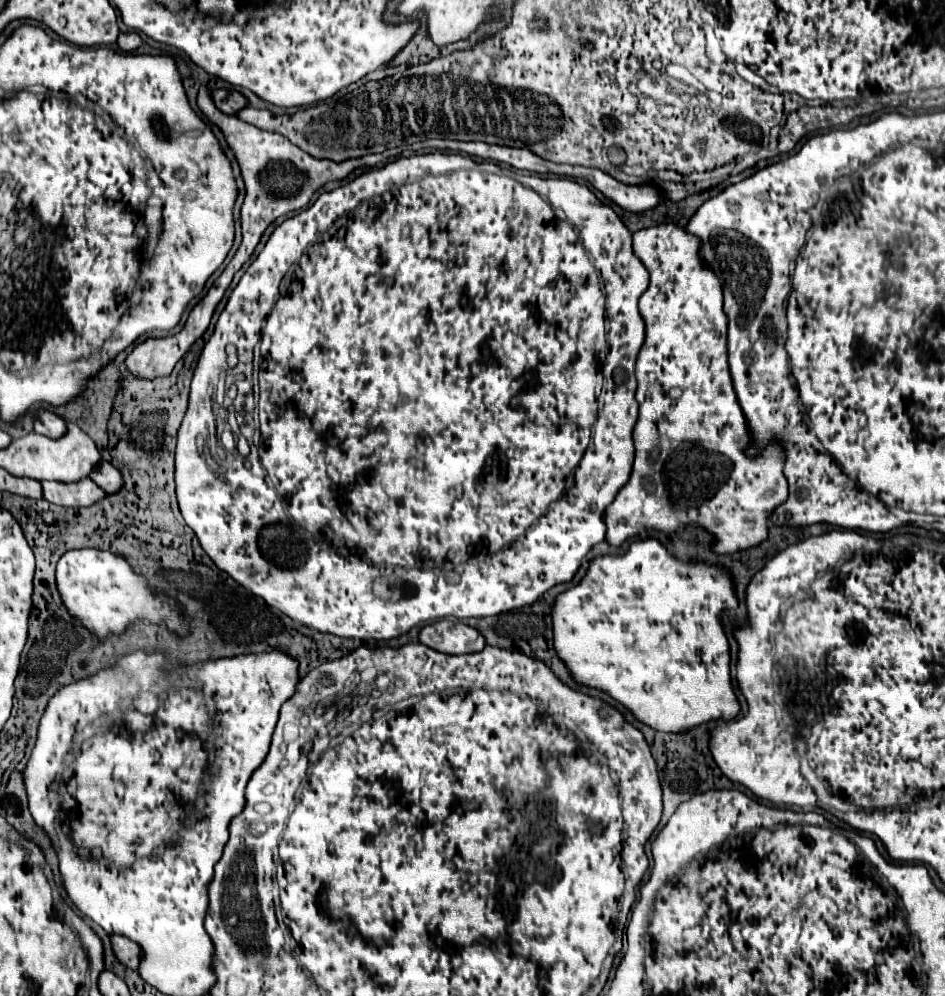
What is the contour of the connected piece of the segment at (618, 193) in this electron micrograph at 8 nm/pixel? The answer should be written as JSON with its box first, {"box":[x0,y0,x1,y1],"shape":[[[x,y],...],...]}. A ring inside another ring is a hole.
{"box":[580,168,660,212],"shape":[[[580,168],[580,178],[588,180],[588,184],[592,184],[598,192],[602,192],[608,200],[612,200],[614,204],[630,212],[644,212],[660,204],[660,198],[658,198],[660,192],[652,184],[626,186],[596,168]]]}

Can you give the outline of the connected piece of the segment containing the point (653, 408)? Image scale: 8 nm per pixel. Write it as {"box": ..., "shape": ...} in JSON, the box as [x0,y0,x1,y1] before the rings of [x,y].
{"box":[606,224,788,554],"shape":[[[658,224],[634,232],[634,252],[650,272],[650,286],[640,296],[646,340],[636,360],[636,400],[640,404],[640,416],[632,434],[636,458],[630,480],[606,508],[606,538],[612,546],[620,546],[644,526],[674,532],[682,522],[698,522],[716,536],[714,550],[718,554],[746,550],[766,540],[768,516],[788,496],[788,484],[782,474],[784,458],[778,446],[754,460],[744,456],[750,434],[728,372],[728,318],[722,310],[722,286],[714,272],[700,262],[698,248],[700,240],[674,224]]]}

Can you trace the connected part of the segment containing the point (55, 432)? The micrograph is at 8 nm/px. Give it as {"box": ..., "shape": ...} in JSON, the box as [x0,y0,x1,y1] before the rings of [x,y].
{"box":[34,408,66,438],"shape":[[[40,408],[38,414],[36,414],[34,432],[42,434],[42,436],[48,436],[48,438],[60,438],[66,432],[66,422],[58,414]]]}

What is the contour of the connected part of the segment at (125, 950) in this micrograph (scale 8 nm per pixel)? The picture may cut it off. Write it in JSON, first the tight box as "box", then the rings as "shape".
{"box":[110,934,140,970],"shape":[[[112,934],[110,942],[112,942],[112,950],[114,950],[116,958],[122,964],[126,964],[126,966],[136,970],[138,962],[140,962],[140,948],[138,948],[138,944],[134,944],[132,940],[128,940],[124,936],[118,936],[118,934]]]}

